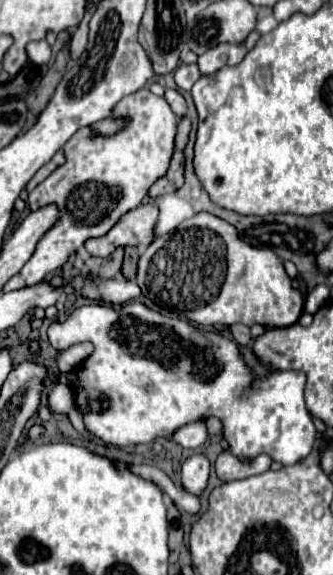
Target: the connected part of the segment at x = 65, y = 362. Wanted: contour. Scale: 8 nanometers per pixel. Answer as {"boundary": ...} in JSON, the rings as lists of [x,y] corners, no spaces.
{"boundary":[[[77,343],[77,345],[69,347],[67,351],[63,351],[59,355],[59,363],[57,363],[59,373],[71,373],[73,369],[77,369],[83,363],[83,359],[87,359],[87,355],[91,355],[91,351],[93,351],[91,343]]]}

